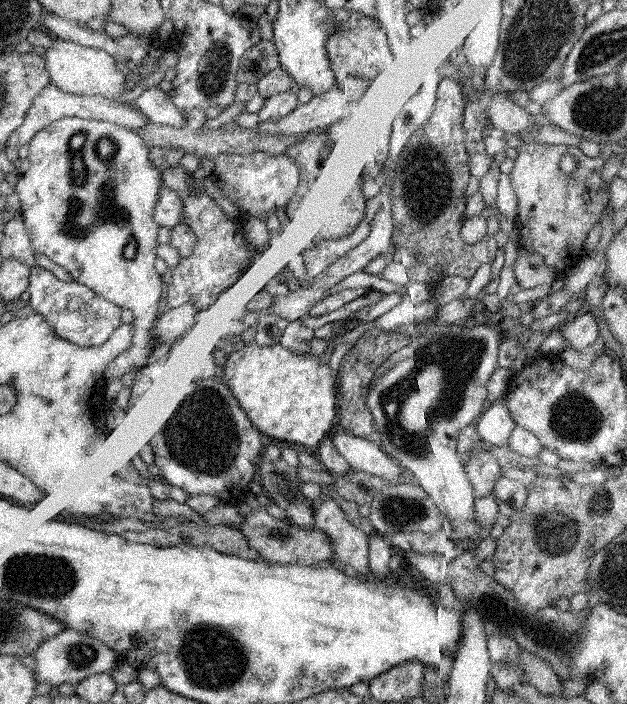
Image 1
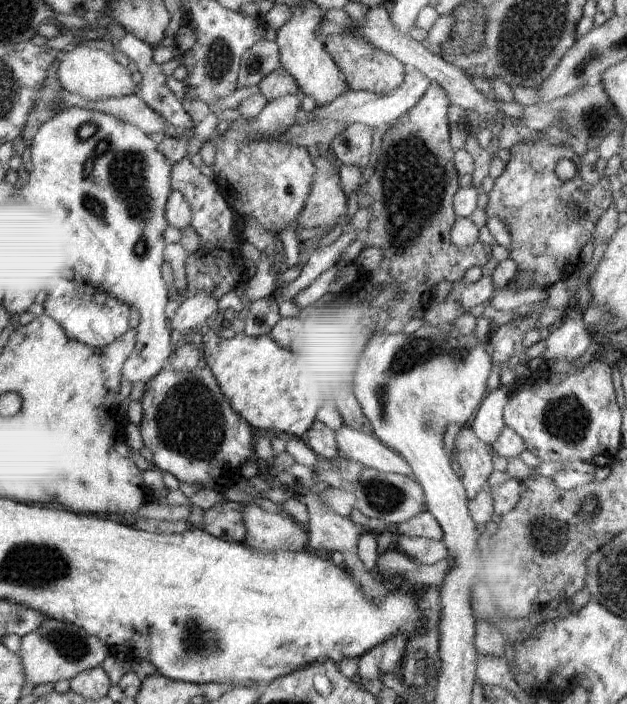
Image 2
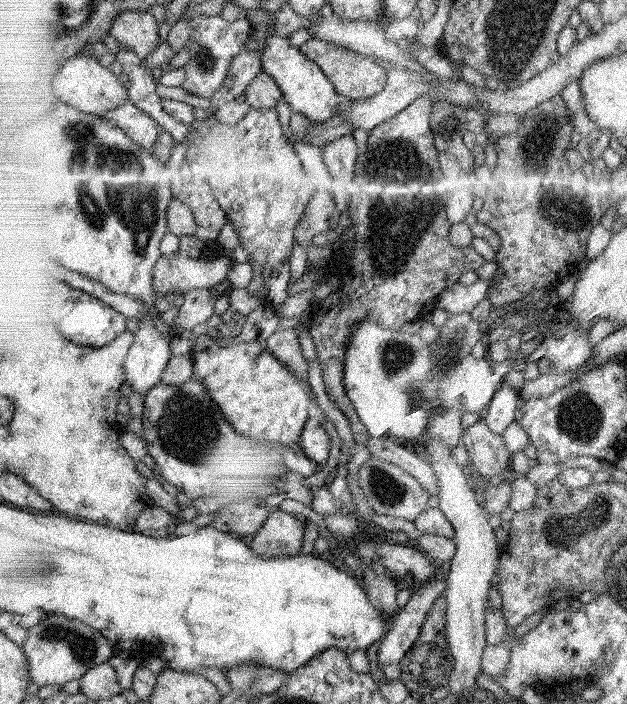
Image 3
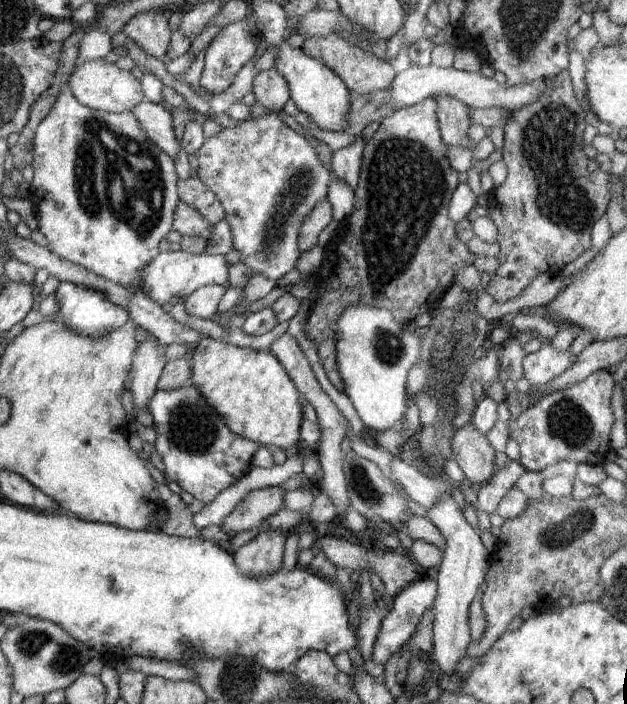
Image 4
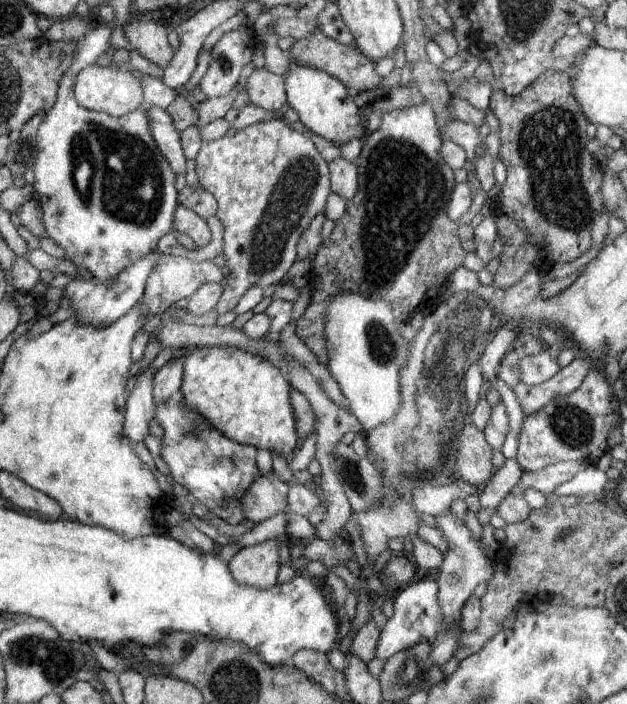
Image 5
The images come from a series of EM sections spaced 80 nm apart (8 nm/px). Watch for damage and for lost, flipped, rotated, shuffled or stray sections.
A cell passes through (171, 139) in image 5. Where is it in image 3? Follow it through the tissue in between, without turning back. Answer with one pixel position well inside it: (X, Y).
(143, 128)

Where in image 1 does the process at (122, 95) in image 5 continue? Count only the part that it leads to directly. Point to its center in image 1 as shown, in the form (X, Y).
(84, 71)

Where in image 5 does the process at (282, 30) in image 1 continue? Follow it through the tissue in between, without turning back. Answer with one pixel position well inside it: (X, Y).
(322, 101)

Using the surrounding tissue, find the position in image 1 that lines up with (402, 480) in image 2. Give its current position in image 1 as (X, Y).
(409, 494)

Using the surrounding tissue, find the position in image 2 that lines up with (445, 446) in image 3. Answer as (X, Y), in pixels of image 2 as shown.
(433, 450)

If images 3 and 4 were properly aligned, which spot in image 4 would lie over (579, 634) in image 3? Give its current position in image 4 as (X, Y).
(567, 638)

